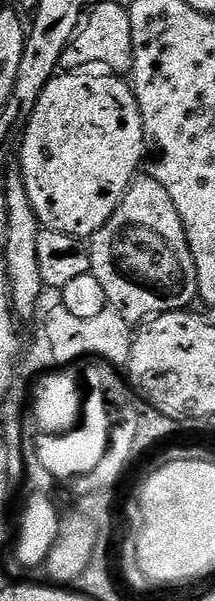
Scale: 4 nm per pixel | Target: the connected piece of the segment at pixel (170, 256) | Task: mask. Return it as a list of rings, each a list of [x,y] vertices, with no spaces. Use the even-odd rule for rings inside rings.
[[[150,175],[137,176],[131,187],[124,192],[120,206],[110,215],[110,219],[90,238],[92,254],[92,274],[102,283],[102,291],[106,291],[109,306],[122,315],[129,323],[143,323],[160,313],[184,311],[193,300],[197,300],[196,268],[192,252],[186,239],[186,231],[182,227],[182,219],[166,195],[166,187],[158,183]]]

